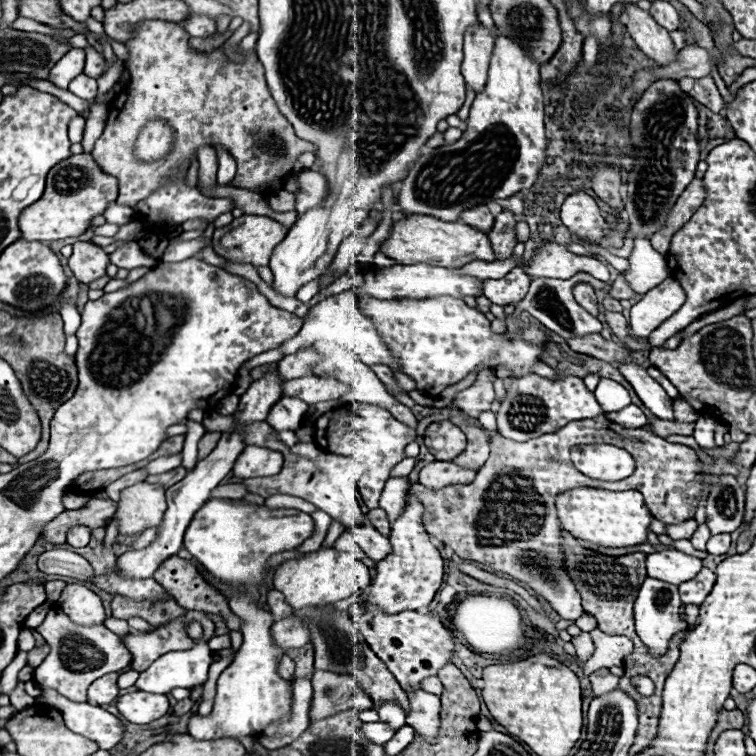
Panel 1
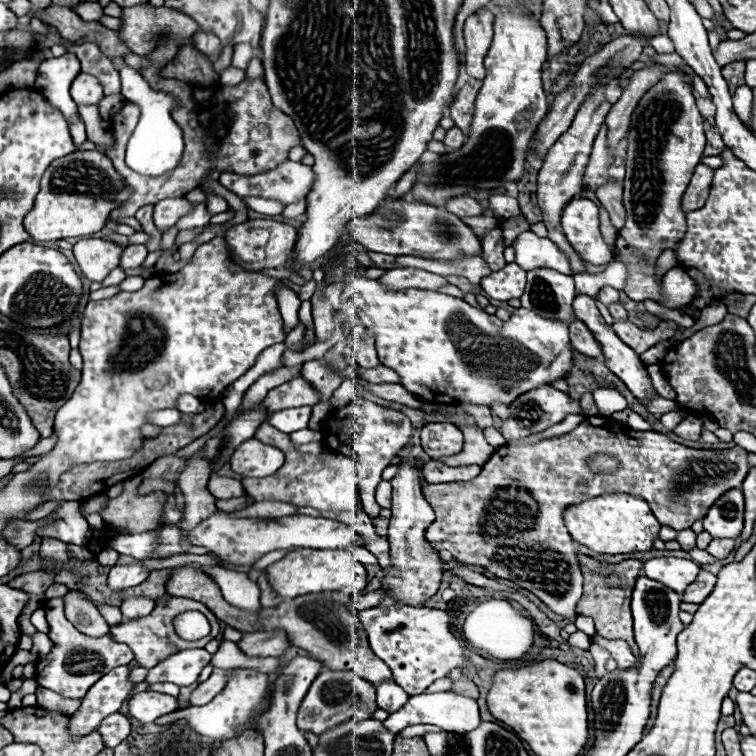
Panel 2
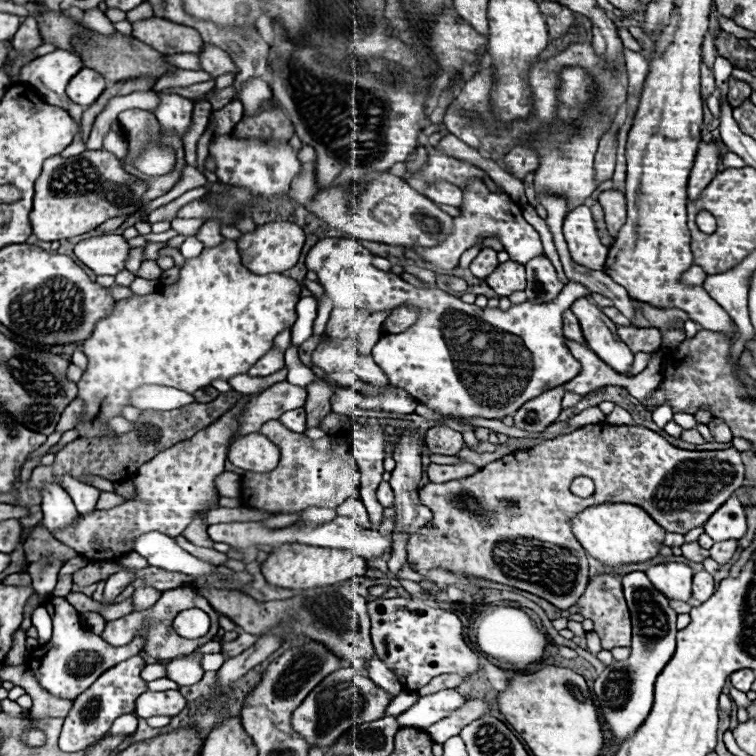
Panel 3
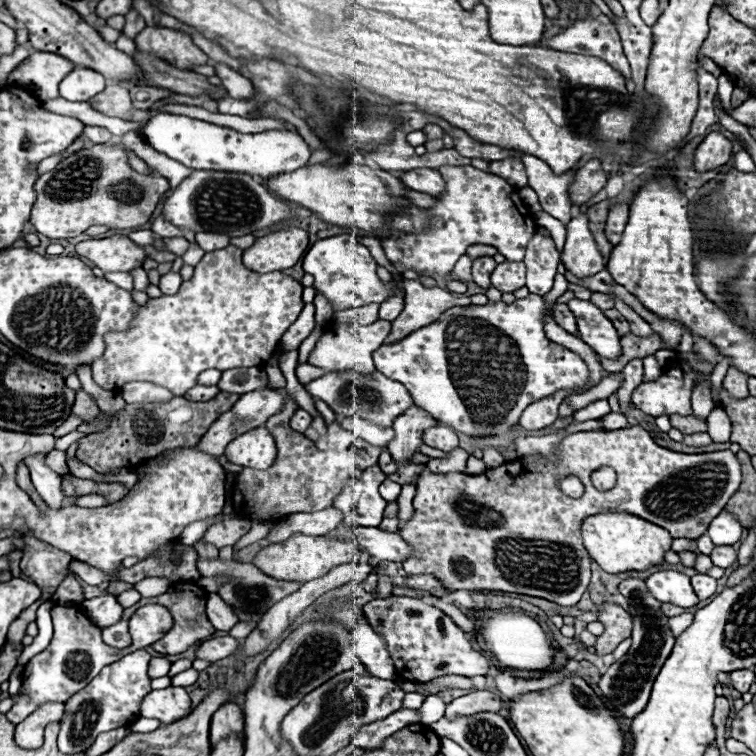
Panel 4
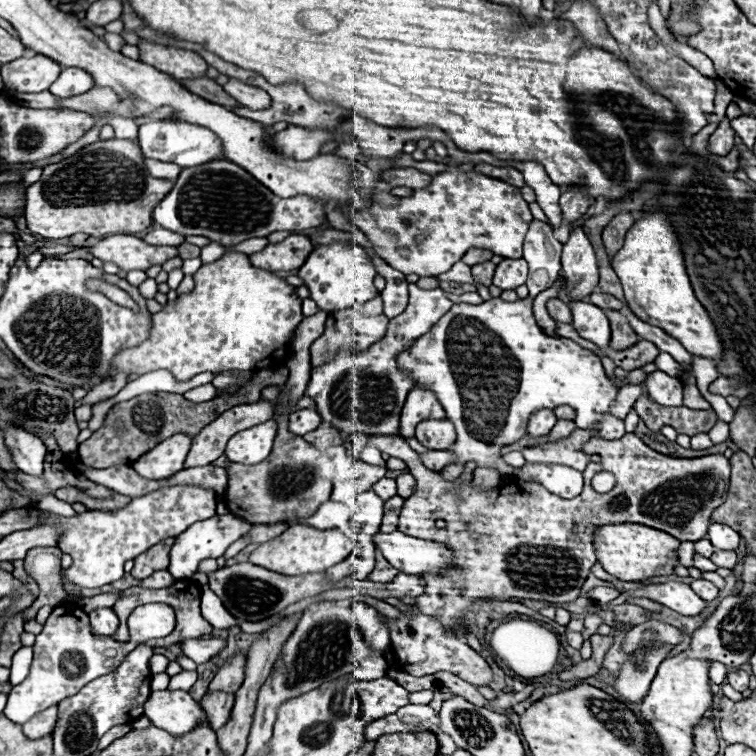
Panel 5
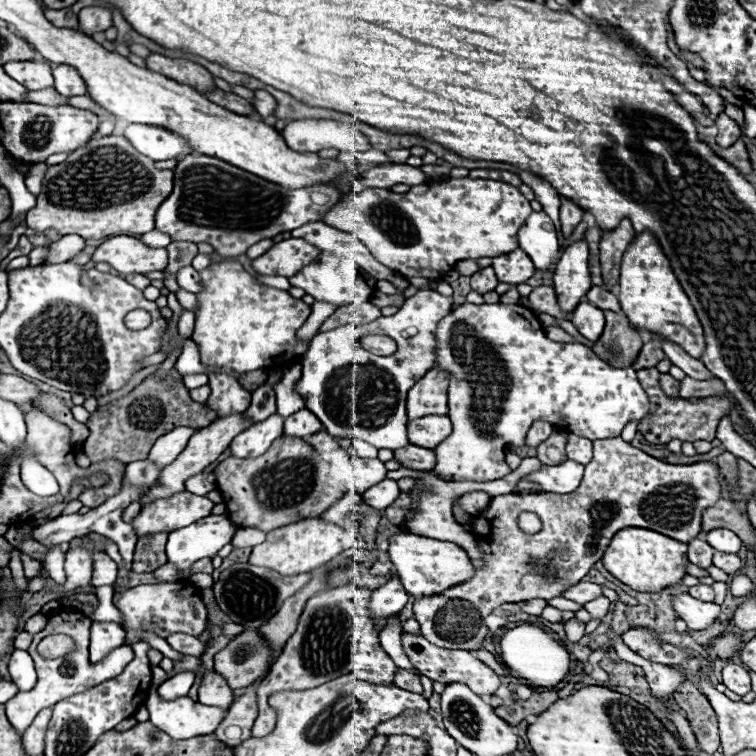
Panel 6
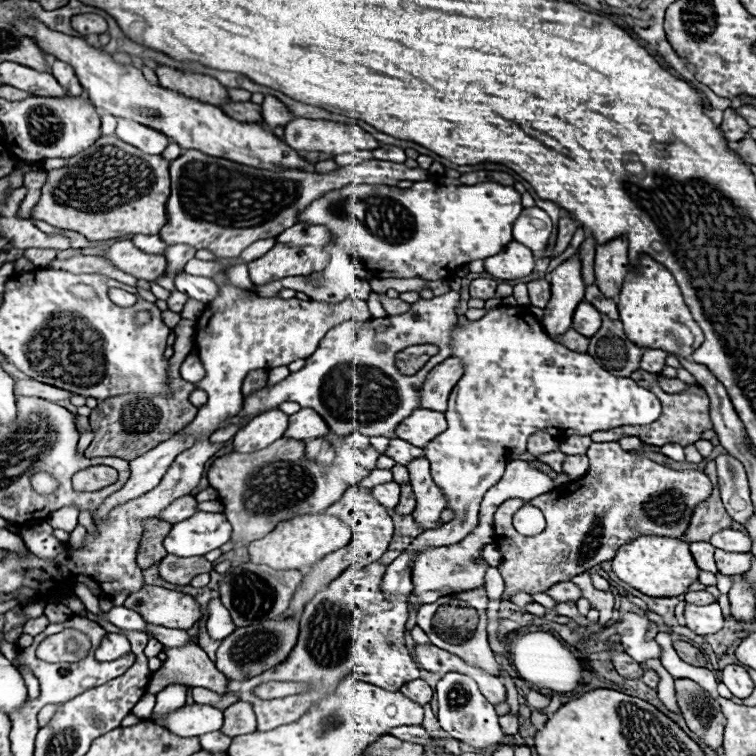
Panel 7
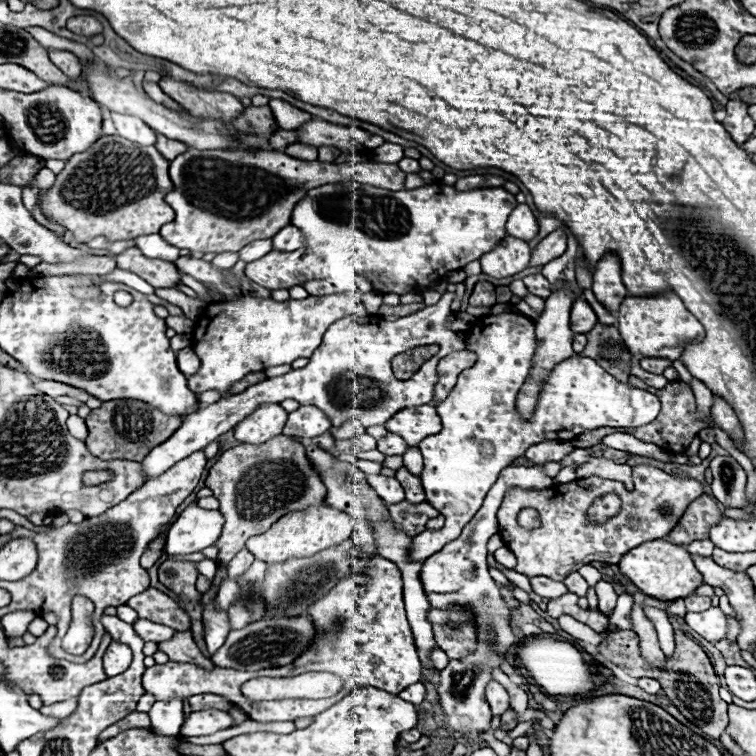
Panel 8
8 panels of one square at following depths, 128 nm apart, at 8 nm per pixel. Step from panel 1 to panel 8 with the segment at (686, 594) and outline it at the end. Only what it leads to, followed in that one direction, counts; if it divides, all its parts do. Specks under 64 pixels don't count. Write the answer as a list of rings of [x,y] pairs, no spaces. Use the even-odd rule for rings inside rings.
[[[692,594],[692,596],[684,598],[684,602],[686,602],[686,608],[688,608],[688,612],[706,610],[706,608],[710,606],[710,598],[708,598],[708,596],[696,596],[696,594]]]

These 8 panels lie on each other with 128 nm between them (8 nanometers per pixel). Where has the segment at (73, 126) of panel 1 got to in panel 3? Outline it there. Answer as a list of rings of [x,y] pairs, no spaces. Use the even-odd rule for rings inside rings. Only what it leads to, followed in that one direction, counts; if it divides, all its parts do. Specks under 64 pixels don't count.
[[[56,50],[56,52],[52,52],[52,54],[40,56],[40,58],[32,60],[32,62],[28,62],[28,64],[22,68],[22,82],[24,82],[24,84],[30,84],[32,88],[36,88],[38,94],[42,96],[42,100],[44,100],[46,104],[58,106],[58,108],[66,110],[66,112],[72,116],[72,120],[78,124],[78,136],[76,136],[76,140],[60,154],[60,156],[64,158],[77,156],[80,152],[86,150],[85,143],[82,142],[82,132],[80,132],[80,118],[82,118],[84,108],[82,108],[82,106],[76,106],[76,104],[66,96],[66,86],[68,86],[68,82],[70,82],[82,68],[84,68],[84,64],[82,64],[82,60],[80,60],[80,56],[74,54],[74,52],[68,52],[68,50]]]

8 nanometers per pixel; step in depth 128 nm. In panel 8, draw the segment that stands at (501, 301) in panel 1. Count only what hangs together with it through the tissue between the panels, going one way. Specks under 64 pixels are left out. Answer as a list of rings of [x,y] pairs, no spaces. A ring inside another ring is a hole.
[[[506,236],[492,252],[480,258],[482,272],[492,278],[508,278],[528,268],[530,256],[530,246],[524,240]]]

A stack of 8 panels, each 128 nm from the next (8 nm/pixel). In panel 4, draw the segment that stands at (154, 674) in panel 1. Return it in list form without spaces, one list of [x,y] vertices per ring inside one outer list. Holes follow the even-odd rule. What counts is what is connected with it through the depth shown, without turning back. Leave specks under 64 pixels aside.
[[[188,668],[188,670],[172,676],[172,686],[182,686],[182,688],[186,688],[186,686],[192,686],[196,680],[198,680],[198,670]]]

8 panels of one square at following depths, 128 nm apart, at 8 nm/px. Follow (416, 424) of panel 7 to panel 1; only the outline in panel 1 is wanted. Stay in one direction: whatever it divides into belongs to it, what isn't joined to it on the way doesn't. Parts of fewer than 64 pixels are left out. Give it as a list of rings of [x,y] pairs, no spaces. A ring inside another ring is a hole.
[[[442,420],[442,422],[432,422],[426,428],[424,444],[430,450],[430,454],[436,456],[436,460],[450,462],[456,458],[456,454],[464,452],[466,436],[456,424],[452,424],[450,420]]]

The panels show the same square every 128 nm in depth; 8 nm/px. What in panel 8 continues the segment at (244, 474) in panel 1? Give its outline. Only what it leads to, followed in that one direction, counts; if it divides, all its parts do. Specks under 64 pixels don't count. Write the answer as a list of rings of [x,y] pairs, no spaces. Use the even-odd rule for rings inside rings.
[[[262,404],[260,410],[244,418],[236,426],[236,440],[240,444],[264,444],[274,436],[282,434],[288,412],[280,404]]]

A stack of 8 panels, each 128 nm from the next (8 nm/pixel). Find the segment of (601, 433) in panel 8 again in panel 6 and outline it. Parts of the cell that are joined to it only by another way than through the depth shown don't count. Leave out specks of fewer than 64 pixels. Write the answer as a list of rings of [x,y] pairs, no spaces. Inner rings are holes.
[[[656,368],[638,370],[638,380],[644,386],[644,390],[648,392],[652,403],[652,412],[654,412],[652,418],[644,417],[638,424],[638,430],[644,434],[644,438],[650,444],[666,444],[672,438],[678,438],[682,442],[694,442],[694,440],[711,442],[715,438],[720,419],[728,410],[734,408],[734,404],[728,398],[714,396],[699,398],[698,402],[688,402],[684,398],[678,398],[678,400],[666,398],[664,392],[660,390],[660,386],[658,386],[658,376],[660,376],[660,372]],[[712,414],[716,417],[712,417]]]

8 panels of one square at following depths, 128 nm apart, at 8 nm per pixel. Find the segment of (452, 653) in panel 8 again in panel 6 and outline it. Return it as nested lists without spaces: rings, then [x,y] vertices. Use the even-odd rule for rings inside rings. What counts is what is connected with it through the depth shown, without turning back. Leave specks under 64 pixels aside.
[[[620,436],[618,438],[608,438],[608,440],[602,440],[602,442],[594,442],[594,458],[590,460],[590,464],[586,464],[586,470],[584,470],[584,480],[580,484],[580,488],[572,494],[550,494],[550,492],[534,492],[534,494],[502,494],[502,496],[494,496],[494,500],[480,512],[480,522],[486,522],[488,524],[488,534],[482,532],[478,534],[478,526],[474,528],[476,530],[476,542],[478,546],[482,548],[482,562],[484,562],[484,568],[476,568],[474,576],[468,580],[468,582],[462,582],[462,584],[456,584],[452,586],[450,590],[444,590],[440,594],[434,594],[434,596],[424,596],[420,600],[414,602],[414,616],[416,620],[420,622],[420,630],[422,630],[422,636],[428,638],[432,644],[436,646],[444,646],[444,648],[452,648],[452,650],[476,650],[482,646],[486,634],[488,634],[488,628],[484,622],[480,622],[480,618],[488,616],[496,606],[504,604],[504,602],[524,602],[524,600],[532,600],[532,598],[544,598],[544,600],[552,600],[556,596],[562,596],[568,588],[572,588],[574,584],[578,584],[586,574],[588,570],[602,558],[604,550],[606,550],[606,544],[608,540],[622,528],[628,528],[628,526],[638,526],[638,528],[650,528],[650,530],[656,530],[660,534],[666,534],[674,540],[680,540],[680,542],[690,542],[692,538],[696,538],[700,532],[702,532],[702,512],[708,508],[708,506],[714,506],[720,498],[720,468],[716,466],[716,462],[712,460],[706,460],[706,462],[694,462],[694,464],[668,464],[668,462],[662,462],[638,448],[634,448],[630,442],[624,442]],[[522,512],[534,512],[538,514],[538,518],[542,520],[542,530],[536,532],[536,534],[526,534],[520,530],[518,526],[518,516]]]

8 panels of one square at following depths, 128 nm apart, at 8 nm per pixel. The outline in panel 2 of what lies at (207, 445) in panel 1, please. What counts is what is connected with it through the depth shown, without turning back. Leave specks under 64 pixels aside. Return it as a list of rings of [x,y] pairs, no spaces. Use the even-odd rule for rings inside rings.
[[[198,454],[186,462],[186,468],[178,478],[178,488],[186,498],[184,518],[180,522],[182,532],[190,532],[216,510],[216,498],[206,490],[206,482],[210,476],[208,472],[210,464],[202,454]]]

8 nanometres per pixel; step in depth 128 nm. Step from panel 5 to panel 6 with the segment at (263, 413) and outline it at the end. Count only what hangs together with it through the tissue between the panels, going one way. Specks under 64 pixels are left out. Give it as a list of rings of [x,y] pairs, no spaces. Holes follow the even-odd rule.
[[[232,414],[232,416],[218,418],[216,422],[212,422],[210,426],[206,426],[204,430],[198,430],[198,432],[190,438],[190,442],[188,442],[188,446],[184,448],[184,452],[180,452],[180,456],[162,470],[162,474],[160,474],[162,486],[160,486],[160,488],[154,488],[154,490],[150,490],[146,496],[142,496],[142,498],[140,498],[140,504],[148,504],[148,502],[154,502],[154,500],[158,500],[158,498],[166,498],[166,496],[172,496],[172,494],[176,494],[176,492],[182,492],[182,490],[184,490],[184,480],[190,478],[190,476],[194,476],[194,474],[200,474],[208,464],[212,464],[212,462],[230,446],[232,438],[234,438],[236,434],[240,434],[242,430],[246,430],[250,424],[252,424],[252,422],[250,422],[244,414]]]

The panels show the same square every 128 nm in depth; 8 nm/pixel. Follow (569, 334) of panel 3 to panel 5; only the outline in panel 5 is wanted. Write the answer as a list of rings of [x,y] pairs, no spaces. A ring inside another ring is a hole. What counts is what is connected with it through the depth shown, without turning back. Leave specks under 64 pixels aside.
[[[552,298],[552,300],[548,300],[546,308],[548,308],[548,314],[550,314],[556,322],[572,324],[572,312],[570,312],[570,306],[568,306],[566,302],[562,302],[560,298]]]

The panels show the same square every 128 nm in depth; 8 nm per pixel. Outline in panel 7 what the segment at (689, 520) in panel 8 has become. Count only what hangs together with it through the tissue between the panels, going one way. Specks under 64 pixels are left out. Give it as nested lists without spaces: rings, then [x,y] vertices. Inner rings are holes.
[[[714,486],[712,496],[706,502],[696,506],[690,528],[686,530],[682,540],[686,540],[686,542],[708,540],[716,530],[724,530],[724,528],[732,528],[732,526],[734,526],[734,520],[724,510],[724,506],[720,502],[718,486]]]

